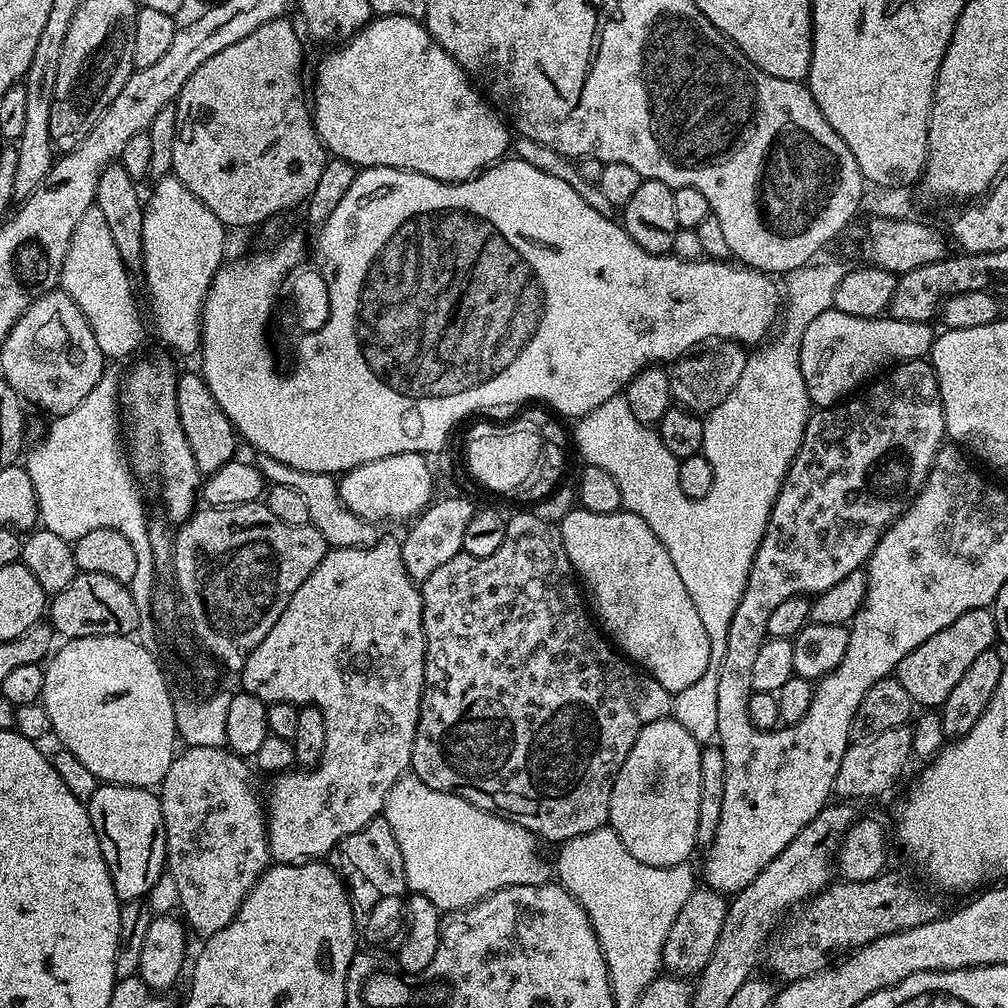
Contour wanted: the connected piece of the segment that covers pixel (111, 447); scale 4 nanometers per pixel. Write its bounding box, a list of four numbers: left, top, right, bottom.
[24,363,157,618]

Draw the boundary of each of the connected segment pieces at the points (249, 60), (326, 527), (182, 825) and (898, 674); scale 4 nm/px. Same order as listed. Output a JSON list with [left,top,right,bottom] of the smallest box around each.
[[172,18,326,229],[254,453,380,548],[158,746,270,938],[894,608,997,710]]

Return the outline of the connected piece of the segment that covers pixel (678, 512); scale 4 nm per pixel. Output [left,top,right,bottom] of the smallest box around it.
[576,346,810,746]

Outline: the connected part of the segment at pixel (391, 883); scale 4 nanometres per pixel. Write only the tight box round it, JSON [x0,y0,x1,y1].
[334,814,409,914]

